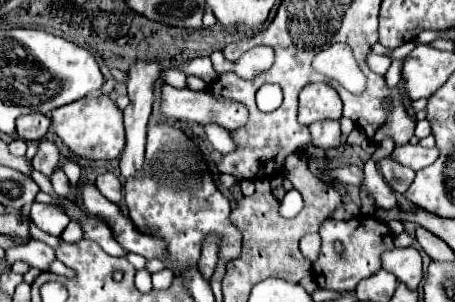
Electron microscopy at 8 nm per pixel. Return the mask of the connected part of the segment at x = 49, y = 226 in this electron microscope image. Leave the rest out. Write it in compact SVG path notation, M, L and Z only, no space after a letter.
M32 203L30 219L38 229L42 229L54 237L60 237L60 233L70 223L70 217L66 215L66 211L62 207L46 205L46 203Z

